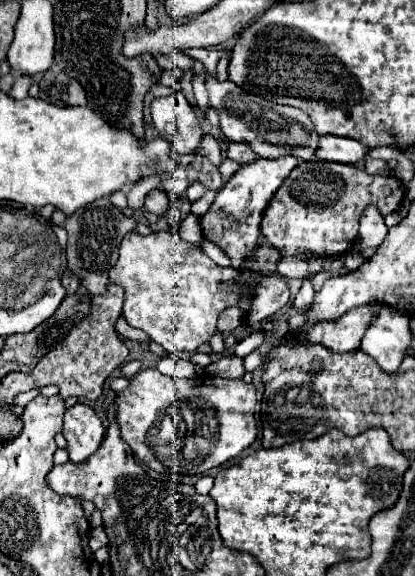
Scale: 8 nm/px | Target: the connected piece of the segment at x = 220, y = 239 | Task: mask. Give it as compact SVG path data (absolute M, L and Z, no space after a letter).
M279 157L275 161L257 159L249 165L243 165L231 177L231 181L217 193L217 199L213 201L211 209L199 217L203 237L207 241L213 241L215 245L219 245L219 249L227 253L233 269L245 269L245 261L255 255L255 249L259 247L259 221L263 219L263 211L295 167L295 157Z

